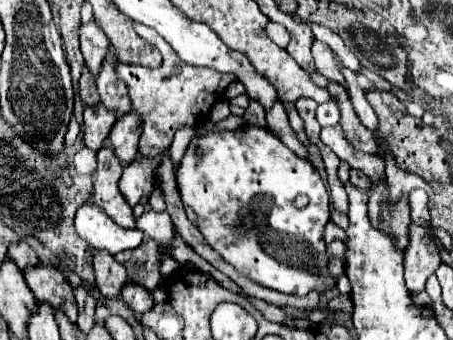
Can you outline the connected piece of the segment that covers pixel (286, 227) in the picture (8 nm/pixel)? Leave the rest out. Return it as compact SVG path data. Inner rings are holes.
M245 125L245 127L241 127L241 129L235 129L235 131L217 131L217 133L213 131L213 133L205 133L205 135L193 139L191 145L189 145L189 149L185 151L185 157L183 157L181 167L179 167L179 171L177 171L177 187L179 187L179 193L181 193L183 205L185 205L185 209L187 209L187 217L189 217L197 227L207 225L209 229L213 227L213 229L217 229L217 231L223 229L225 235L203 235L203 237L207 239L207 243L209 243L219 255L223 255L223 259L225 259L227 263L231 263L231 265L233 265L237 271L241 271L243 275L251 277L255 283L259 283L259 285L263 285L263 287L269 287L269 289L275 289L275 291L281 291L281 293L291 293L291 295L307 295L307 293L313 291L313 289L319 291L319 293L325 293L325 291L329 291L329 289L335 287L335 279L331 277L331 273L329 273L329 269L327 269L327 245L325 245L325 241L323 241L323 229L325 229L325 225L327 225L327 221L329 221L329 193L327 193L327 187L325 187L323 179L319 177L317 169L311 165L311 161L299 159L289 147L285 147L285 145L277 139L277 135L271 135L271 131L267 131L267 129L263 129L263 127L249 127L249 125ZM297 195L307 195L307 197L309 197L309 205L303 207L303 209L297 209L295 203L293 203Z

